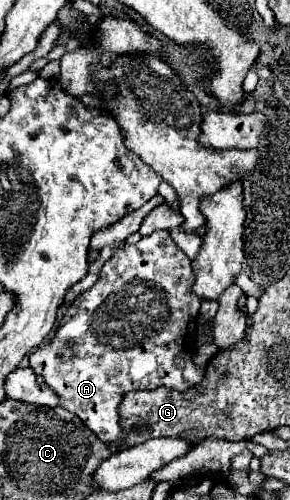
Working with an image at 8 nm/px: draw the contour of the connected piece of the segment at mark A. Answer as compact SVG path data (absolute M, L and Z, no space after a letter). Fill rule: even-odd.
M167 230L143 236L137 244L123 244L105 262L99 280L79 294L67 308L61 328L55 332L51 342L41 344L29 354L29 366L63 398L63 408L77 414L105 444L115 442L119 438L117 406L125 392L153 390L159 386L187 390L203 380L203 370L193 364L193 326L201 300L193 296L191 286L191 260L173 242Z

